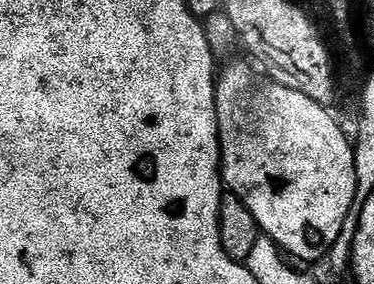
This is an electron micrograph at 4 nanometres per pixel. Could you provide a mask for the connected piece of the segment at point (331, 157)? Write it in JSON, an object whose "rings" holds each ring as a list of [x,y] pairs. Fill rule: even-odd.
{"rings":[[[230,62],[223,70],[221,67],[214,91],[225,189],[246,205],[259,231],[291,259],[318,262],[322,258],[323,261],[332,244],[336,244],[336,236],[340,236],[340,228],[344,228],[344,220],[356,200],[356,164],[351,139],[346,139],[327,107],[304,96],[304,92],[281,86],[277,80],[265,82],[257,78],[250,71],[251,63],[246,62]]]}

